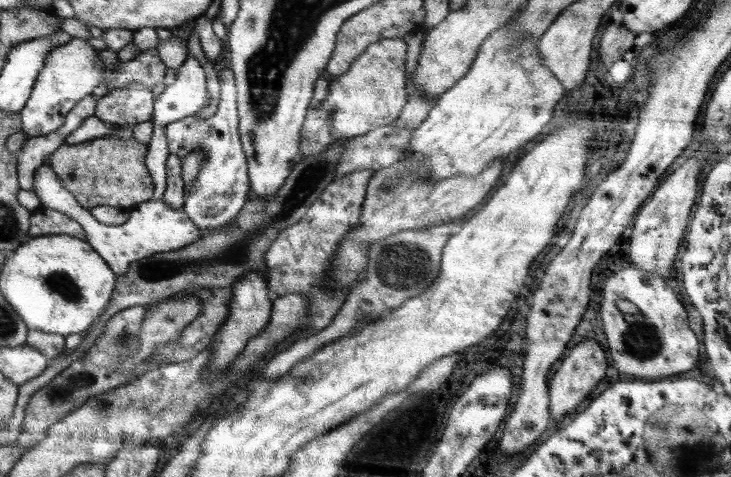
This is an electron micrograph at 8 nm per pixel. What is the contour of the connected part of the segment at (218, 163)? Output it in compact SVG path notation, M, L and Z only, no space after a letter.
M222 66L218 71L220 78L220 102L213 116L198 120L188 116L166 126L166 138L171 154L182 160L192 152L204 154L201 170L188 192L183 210L198 228L208 229L225 225L240 212L250 189L247 176L247 160L239 136L239 115L237 111L237 92L234 73L230 66Z

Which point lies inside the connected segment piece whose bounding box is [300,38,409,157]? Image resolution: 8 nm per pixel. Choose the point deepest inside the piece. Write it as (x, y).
(372, 93)

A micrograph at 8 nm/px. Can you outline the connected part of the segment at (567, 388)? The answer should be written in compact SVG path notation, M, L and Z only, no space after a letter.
M586 337L586 340L576 344L568 356L562 360L562 365L554 374L549 383L550 414L554 420L562 420L568 412L574 412L578 404L586 400L586 396L592 392L592 388L604 378L608 366L606 351L595 337Z

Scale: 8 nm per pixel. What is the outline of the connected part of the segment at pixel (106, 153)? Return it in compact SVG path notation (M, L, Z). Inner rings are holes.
M116 136L93 139L82 144L65 144L52 154L49 166L56 172L64 188L70 191L85 209L106 205L129 210L148 201L154 193L153 179L145 166L148 147L146 144L136 142L134 137L123 140Z

